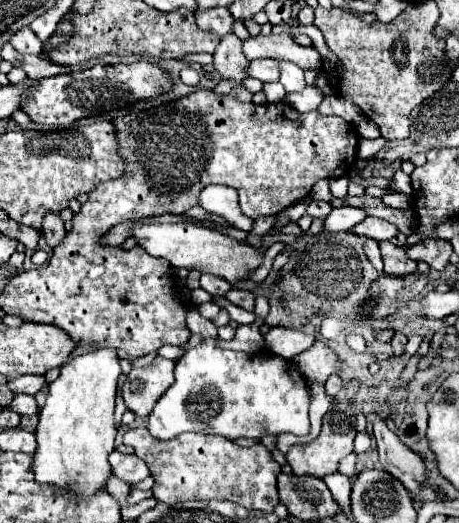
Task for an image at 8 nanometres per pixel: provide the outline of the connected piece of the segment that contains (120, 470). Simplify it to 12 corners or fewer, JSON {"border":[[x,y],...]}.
{"border":[[109,455],[113,475],[129,485],[149,475],[137,455]]}

